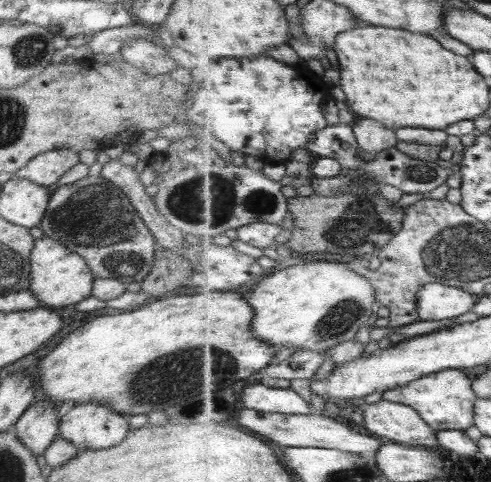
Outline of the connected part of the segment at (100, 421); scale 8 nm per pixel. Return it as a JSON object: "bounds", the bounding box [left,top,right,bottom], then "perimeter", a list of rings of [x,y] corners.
{"bounds":[58,403,129,450],"perimeter":[[[77,403],[59,419],[58,435],[80,450],[119,445],[129,431],[126,416],[99,403]]]}

